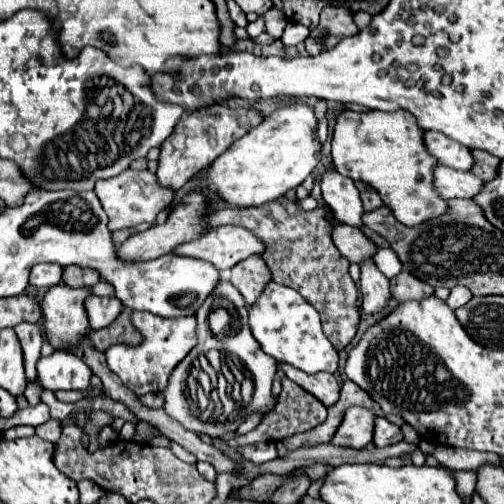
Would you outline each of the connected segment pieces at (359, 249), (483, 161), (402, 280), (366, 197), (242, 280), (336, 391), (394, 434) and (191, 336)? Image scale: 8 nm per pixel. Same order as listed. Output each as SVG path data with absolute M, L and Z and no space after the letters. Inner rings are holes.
M336 222L332 238L334 238L336 248L348 262L362 264L364 260L372 260L376 254L376 246L358 228Z
M474 150L474 158L476 158L476 164L472 168L472 172L482 178L482 180L492 180L492 176L496 176L496 170L500 166L500 160L488 152L480 152L480 150Z
M402 270L390 282L390 288L392 288L392 298L396 298L400 302L406 302L406 300L422 300L422 298L428 298L428 296L434 294L434 288L432 286L420 282L412 274L408 274L406 270Z
M356 182L356 188L360 190L360 196L362 196L362 202L364 202L364 210L370 212L370 210L376 210L382 206L382 200L378 196L376 190L372 190L368 184L364 182Z
M252 256L242 260L230 270L230 282L240 290L246 304L252 306L256 298L264 292L264 286L272 280L268 266L264 264L262 256Z
M280 364L280 368L286 372L286 376L292 382L302 386L310 394L314 394L326 408L330 408L330 406L334 406L338 402L338 398L340 398L340 384L338 384L334 374L320 372L320 374L312 376L312 374L304 374L302 370L296 370L294 366Z
M378 416L376 418L376 428L374 428L374 444L380 446L380 448L384 448L384 446L396 444L400 440L404 440L400 426L396 426L396 424L388 422L386 418Z
M134 312L130 314L132 326L142 334L142 342L138 346L114 344L104 354L108 360L108 368L120 376L126 388L130 388L136 396L144 396L148 392L164 390L168 386L172 370L186 358L186 354L196 346L196 316L180 316L180 318L162 318L150 312Z

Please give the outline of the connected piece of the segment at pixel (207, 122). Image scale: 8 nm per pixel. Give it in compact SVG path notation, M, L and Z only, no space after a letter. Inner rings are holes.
M210 106L194 110L190 116L184 114L180 122L174 128L174 134L160 146L160 158L158 158L158 170L156 178L160 186L170 190L180 190L190 178L194 178L196 172L212 164L216 156L220 156L228 146L232 146L234 140L242 138L250 128L258 126L264 118L256 110L246 108L226 108L226 106Z

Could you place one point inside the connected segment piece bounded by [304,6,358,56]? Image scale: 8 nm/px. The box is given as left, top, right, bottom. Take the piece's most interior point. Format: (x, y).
(334, 25)

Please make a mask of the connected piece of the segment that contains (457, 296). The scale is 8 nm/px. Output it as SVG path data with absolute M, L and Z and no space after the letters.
M456 286L456 288L452 288L452 292L450 292L446 304L448 304L452 310L456 310L456 308L464 306L470 298L472 298L472 294L470 294L468 288L464 288L464 286Z

